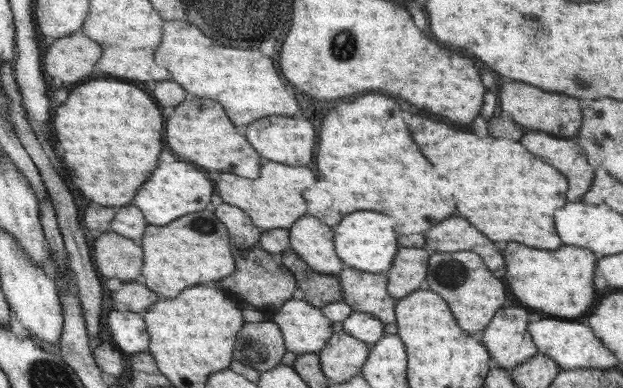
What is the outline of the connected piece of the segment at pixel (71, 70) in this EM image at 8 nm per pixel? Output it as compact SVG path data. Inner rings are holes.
M81 31L51 41L42 60L50 79L56 83L75 83L93 75L95 63L101 57L101 45Z

